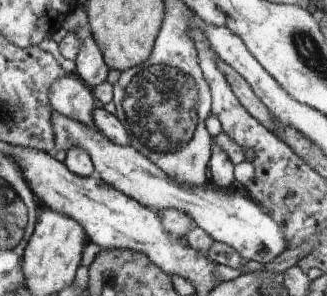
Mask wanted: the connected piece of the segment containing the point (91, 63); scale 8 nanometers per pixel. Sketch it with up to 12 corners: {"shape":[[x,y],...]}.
{"shape":[[89,27],[75,34],[83,40],[75,72],[95,88],[110,68]]}

